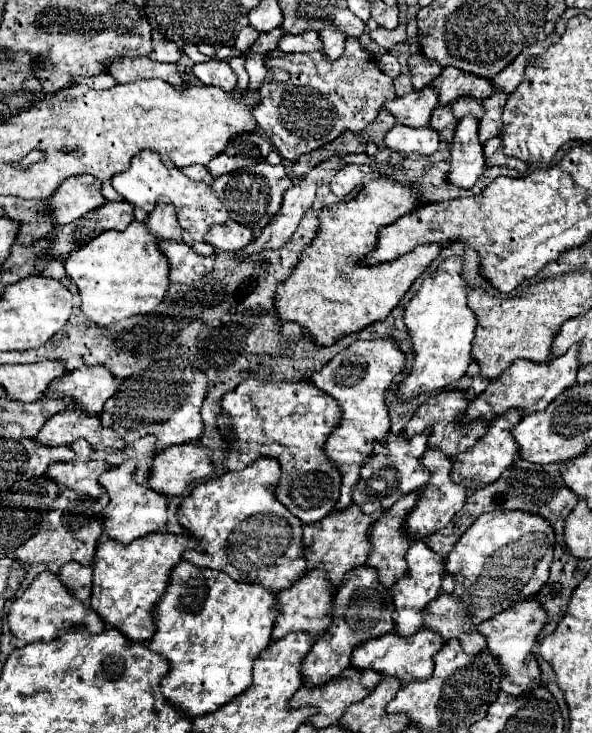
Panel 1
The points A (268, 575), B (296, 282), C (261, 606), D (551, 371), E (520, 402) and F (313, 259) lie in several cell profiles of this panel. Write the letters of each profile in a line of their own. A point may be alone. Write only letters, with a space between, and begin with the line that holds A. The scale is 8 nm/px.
A
B F
C
D E

